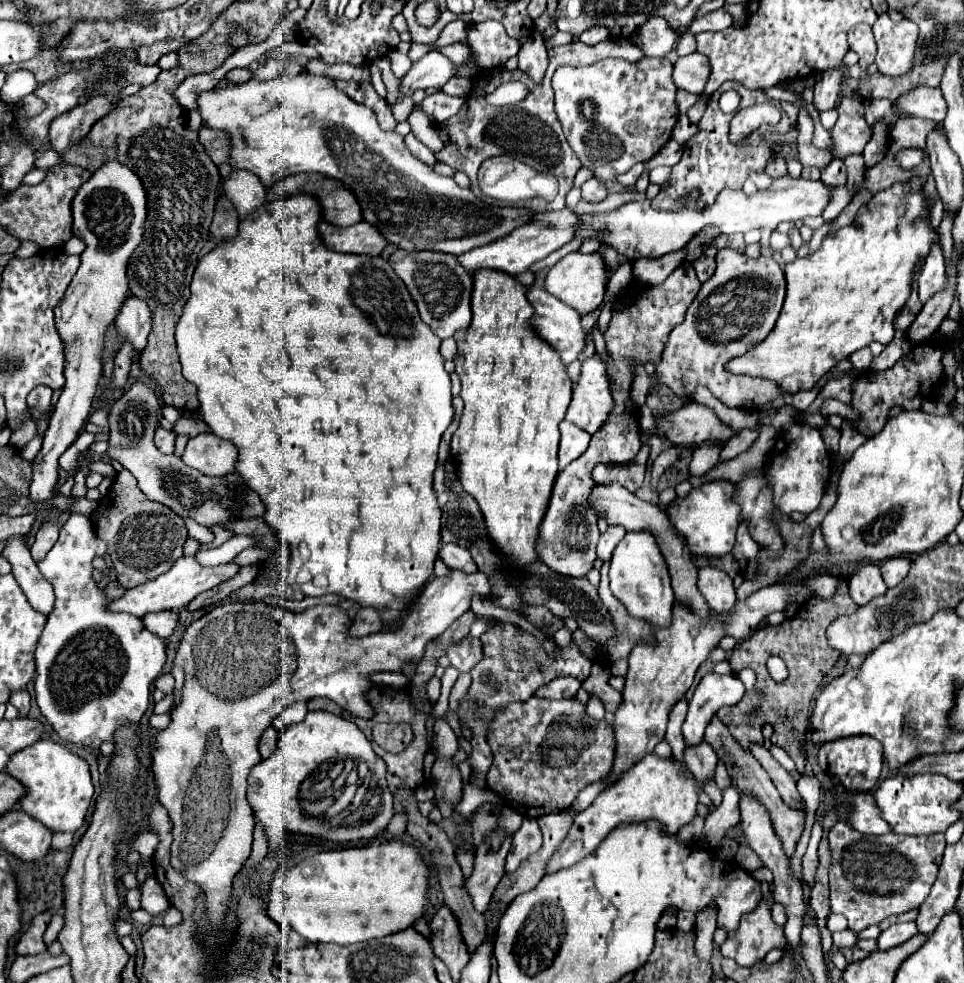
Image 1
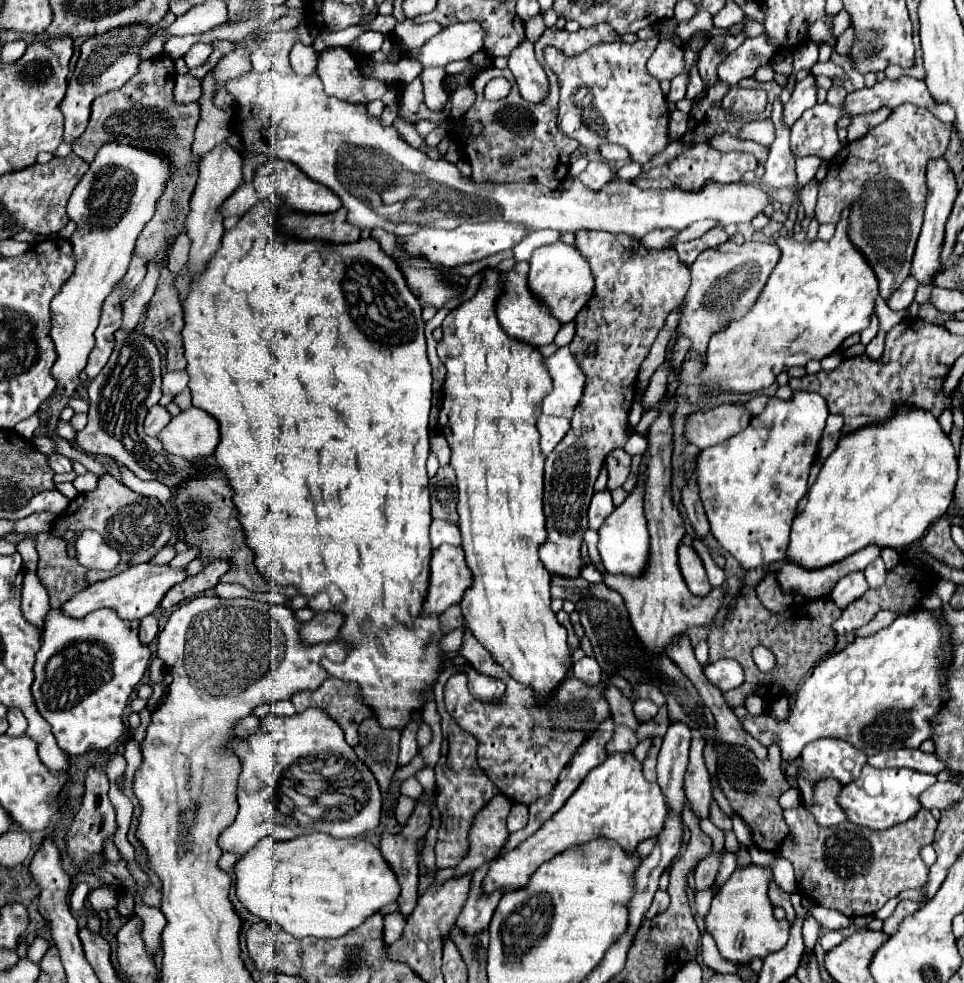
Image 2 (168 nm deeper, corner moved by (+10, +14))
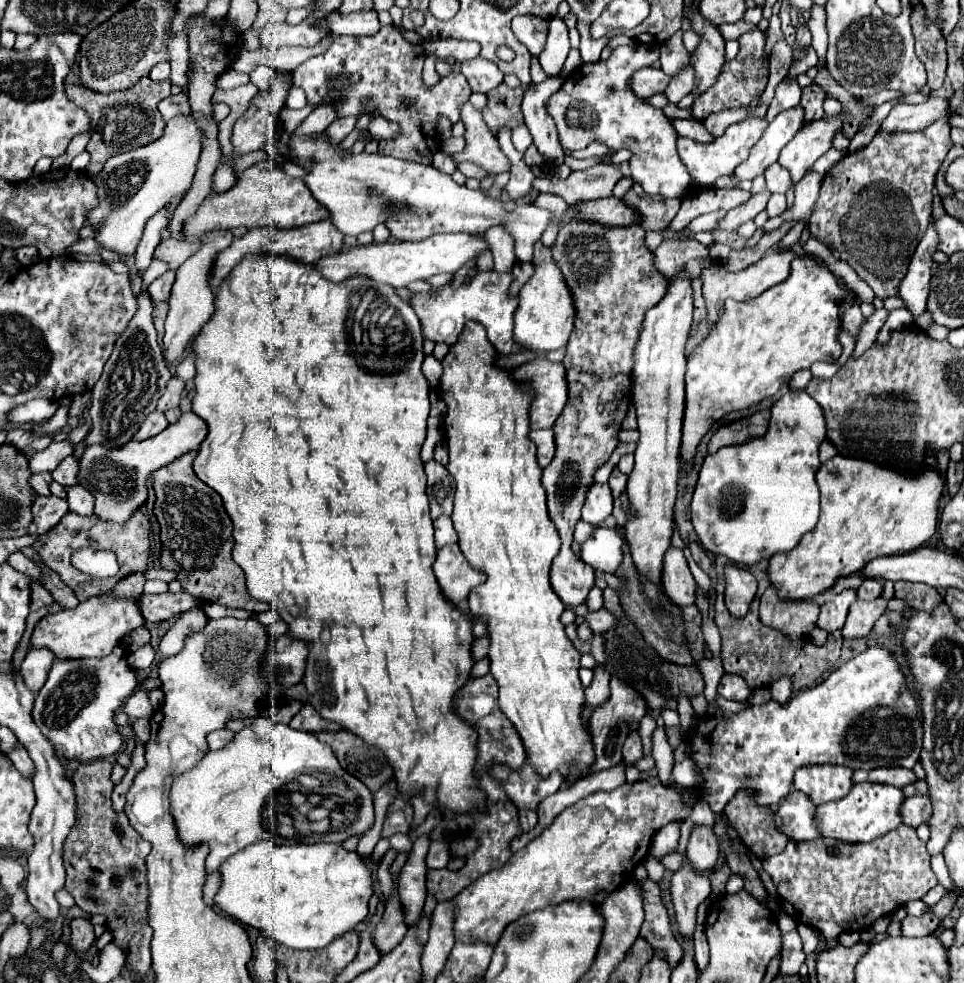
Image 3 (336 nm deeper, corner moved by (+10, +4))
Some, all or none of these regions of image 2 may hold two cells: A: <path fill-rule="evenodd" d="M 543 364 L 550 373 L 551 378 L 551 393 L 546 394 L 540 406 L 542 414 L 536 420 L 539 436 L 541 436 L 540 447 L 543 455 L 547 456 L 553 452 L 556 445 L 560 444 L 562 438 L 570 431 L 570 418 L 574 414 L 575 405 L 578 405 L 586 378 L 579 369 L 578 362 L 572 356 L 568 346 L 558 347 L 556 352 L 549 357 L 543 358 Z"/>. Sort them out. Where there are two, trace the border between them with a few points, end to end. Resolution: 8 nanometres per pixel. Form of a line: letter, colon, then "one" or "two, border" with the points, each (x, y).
A: two, border (542, 414), (556, 416), (569, 419)

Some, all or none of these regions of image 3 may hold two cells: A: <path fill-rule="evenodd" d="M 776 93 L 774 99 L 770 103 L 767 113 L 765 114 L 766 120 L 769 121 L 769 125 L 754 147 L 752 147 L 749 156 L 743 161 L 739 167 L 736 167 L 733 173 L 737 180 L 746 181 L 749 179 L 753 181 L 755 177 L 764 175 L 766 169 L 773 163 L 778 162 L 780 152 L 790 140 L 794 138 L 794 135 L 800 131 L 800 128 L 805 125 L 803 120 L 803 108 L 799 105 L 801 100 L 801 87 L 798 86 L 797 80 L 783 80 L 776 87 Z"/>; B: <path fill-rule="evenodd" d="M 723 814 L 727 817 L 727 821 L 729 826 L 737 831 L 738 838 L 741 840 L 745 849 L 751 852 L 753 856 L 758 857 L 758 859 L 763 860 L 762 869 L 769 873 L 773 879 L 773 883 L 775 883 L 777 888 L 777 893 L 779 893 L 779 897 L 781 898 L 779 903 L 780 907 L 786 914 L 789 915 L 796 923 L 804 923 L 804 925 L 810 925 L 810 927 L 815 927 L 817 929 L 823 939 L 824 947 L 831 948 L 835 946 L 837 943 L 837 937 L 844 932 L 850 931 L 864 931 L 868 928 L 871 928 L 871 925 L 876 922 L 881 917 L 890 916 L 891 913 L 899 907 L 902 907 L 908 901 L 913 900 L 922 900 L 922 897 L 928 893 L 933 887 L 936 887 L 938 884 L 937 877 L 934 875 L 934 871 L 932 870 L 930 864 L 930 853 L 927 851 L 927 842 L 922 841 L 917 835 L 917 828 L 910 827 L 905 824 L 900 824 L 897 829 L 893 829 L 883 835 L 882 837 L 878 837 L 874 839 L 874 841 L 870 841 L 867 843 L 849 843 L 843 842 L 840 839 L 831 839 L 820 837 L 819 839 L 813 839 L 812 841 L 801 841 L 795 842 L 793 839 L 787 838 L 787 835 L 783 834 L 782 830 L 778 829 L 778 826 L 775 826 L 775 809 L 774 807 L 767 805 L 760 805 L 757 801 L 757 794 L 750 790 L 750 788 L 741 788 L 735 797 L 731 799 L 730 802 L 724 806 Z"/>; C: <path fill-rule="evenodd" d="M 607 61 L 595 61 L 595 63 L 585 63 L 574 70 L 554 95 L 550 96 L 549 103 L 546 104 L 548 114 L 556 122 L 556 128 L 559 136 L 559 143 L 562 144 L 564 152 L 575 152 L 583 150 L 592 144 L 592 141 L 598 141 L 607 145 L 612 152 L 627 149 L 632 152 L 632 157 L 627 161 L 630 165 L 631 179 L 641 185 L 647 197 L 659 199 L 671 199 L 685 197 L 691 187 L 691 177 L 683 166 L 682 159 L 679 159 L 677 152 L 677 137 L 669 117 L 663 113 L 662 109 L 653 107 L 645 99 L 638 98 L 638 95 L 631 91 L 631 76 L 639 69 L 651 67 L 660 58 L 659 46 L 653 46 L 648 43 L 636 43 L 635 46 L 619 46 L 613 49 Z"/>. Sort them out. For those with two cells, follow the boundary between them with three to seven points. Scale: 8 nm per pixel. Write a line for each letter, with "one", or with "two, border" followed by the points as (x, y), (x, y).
A: two, border (798, 105), (796, 104), (782, 110), (769, 122)
B: two, border (789, 839), (778, 854), (763, 860)
C: one

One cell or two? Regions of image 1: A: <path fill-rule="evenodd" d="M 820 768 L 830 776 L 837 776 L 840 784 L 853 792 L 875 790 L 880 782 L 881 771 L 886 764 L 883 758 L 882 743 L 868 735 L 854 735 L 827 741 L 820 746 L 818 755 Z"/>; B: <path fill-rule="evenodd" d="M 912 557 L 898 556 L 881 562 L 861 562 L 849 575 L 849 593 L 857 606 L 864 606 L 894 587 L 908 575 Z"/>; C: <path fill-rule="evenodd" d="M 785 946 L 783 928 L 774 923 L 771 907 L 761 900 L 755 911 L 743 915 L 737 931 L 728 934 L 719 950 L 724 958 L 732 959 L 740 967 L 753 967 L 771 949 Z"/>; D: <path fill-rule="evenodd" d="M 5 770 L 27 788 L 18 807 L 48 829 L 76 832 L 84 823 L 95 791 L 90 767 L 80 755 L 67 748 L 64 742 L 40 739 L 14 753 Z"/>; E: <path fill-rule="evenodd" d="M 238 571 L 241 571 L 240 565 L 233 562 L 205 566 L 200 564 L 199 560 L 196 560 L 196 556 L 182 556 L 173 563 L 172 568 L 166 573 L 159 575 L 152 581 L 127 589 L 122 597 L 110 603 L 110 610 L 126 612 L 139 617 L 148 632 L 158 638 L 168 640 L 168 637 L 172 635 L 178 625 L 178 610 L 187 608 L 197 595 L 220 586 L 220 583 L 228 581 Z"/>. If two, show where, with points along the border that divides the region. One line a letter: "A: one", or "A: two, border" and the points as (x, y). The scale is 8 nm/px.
A: one
B: two, border (879, 562), (879, 571), (883, 581), (889, 587)
C: one
D: one
E: two, border (177, 610), (160, 609), (150, 611), (142, 619)

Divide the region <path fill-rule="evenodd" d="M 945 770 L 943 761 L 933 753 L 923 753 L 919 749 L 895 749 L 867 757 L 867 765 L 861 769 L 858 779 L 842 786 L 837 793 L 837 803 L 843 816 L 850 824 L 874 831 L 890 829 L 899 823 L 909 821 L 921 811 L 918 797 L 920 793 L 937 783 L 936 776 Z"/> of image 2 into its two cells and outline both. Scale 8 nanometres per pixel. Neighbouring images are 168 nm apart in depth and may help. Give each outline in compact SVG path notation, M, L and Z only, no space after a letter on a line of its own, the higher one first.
M895 749L889 752L878 753L867 757L867 764L875 769L893 768L893 769L911 769L913 772L929 773L938 775L940 771L945 770L943 761L933 753L923 753L919 749Z
M867 764L861 769L858 779L842 786L836 799L839 809L842 809L843 816L850 824L883 831L899 823L905 823L914 817L915 813L919 813L923 808L919 805L918 797L934 783L937 783L936 776L929 773L913 772L906 768L875 769Z

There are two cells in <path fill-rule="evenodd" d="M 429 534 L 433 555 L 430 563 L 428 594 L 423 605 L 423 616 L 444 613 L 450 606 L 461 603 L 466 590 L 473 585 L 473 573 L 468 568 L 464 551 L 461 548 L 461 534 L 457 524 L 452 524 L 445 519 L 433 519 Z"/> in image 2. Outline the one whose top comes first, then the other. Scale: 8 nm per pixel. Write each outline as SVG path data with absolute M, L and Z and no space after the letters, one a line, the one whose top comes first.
M433 519L430 524L430 539L433 550L440 548L440 545L449 544L461 546L461 534L457 524L452 524L445 519Z
M440 545L433 550L431 558L423 616L444 613L450 606L461 603L466 590L472 585L473 573L468 568L461 546Z

